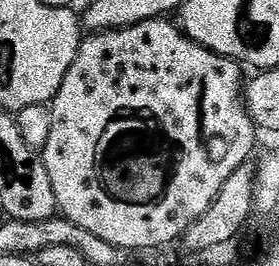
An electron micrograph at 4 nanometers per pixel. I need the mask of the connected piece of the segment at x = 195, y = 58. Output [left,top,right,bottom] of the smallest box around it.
[43,17,259,249]

